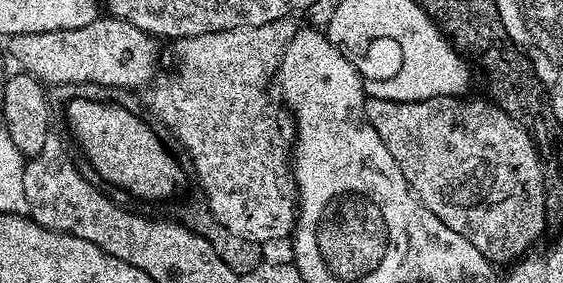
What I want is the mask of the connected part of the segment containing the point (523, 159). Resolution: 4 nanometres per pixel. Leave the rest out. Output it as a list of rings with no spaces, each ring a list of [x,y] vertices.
[[[445,95],[401,103],[370,97],[366,100],[366,119],[372,129],[380,133],[380,141],[388,145],[388,153],[396,157],[396,165],[400,165],[400,173],[404,173],[414,196],[436,213],[448,229],[472,241],[491,263],[510,265],[527,254],[533,248],[530,246],[546,231],[542,159],[530,134],[512,121],[508,113],[485,98],[470,98]]]

